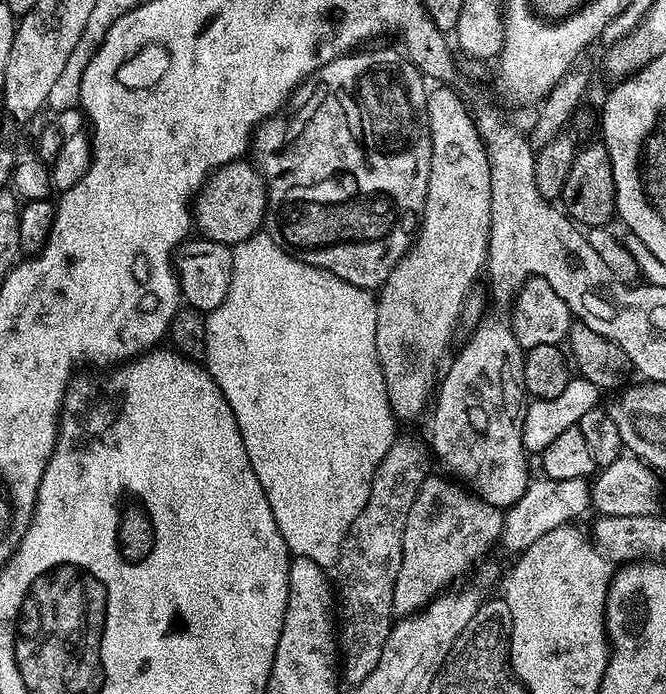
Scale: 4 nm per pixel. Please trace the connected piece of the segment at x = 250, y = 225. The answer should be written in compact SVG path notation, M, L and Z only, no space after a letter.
M244 163L223 164L215 169L214 175L199 189L195 197L197 200L196 208L194 200L194 220L207 239L235 246L256 235L265 223L268 197L264 177L251 163Z

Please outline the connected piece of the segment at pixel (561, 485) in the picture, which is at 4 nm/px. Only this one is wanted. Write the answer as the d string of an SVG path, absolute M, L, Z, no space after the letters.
M539 478L540 480L533 479L531 483L529 483L528 489L524 491L524 494L520 501L518 501L516 504L513 504L511 508L507 509L503 513L502 516L502 544L505 544L506 547L510 548L512 551L516 552L515 554L523 553L525 550L532 547L533 544L543 541L545 539L544 536L547 534L547 532L552 532L555 530L555 528L563 529L565 526L563 524L568 524L571 522L571 520L576 520L579 518L580 515L583 514L584 511L589 511L589 509L592 508L592 493L593 489L590 487L588 480L582 480L580 478L570 478L567 482L558 482L557 480L550 480L547 478Z

